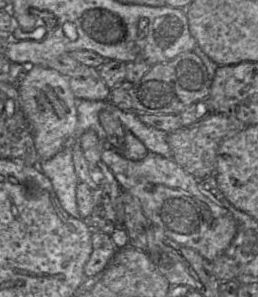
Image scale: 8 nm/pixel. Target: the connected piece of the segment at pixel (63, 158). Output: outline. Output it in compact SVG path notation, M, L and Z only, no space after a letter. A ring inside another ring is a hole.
M71 141L54 157L40 161L38 167L51 181L61 207L73 218L80 218L76 202L79 179L72 159Z

